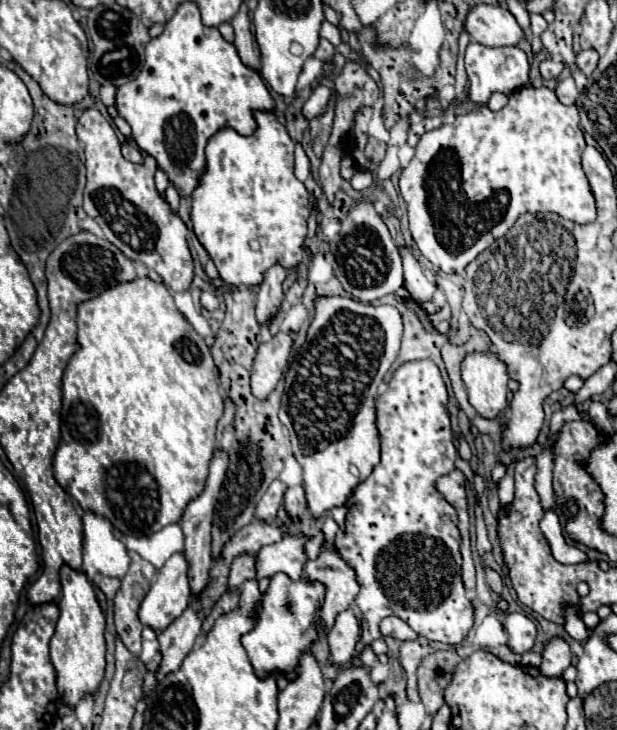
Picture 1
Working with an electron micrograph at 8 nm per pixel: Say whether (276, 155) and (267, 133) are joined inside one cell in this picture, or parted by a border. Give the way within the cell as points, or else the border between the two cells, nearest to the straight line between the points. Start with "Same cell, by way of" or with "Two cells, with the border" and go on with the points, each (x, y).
Same cell, by way of (269, 145)

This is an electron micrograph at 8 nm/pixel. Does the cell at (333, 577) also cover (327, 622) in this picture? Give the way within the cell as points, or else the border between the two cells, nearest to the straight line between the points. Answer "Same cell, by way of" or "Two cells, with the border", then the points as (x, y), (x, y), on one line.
Same cell, by way of (330, 600)

